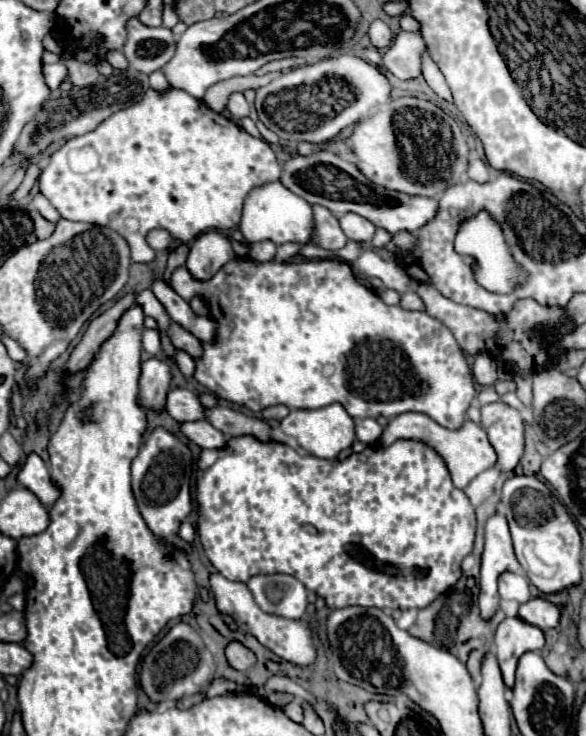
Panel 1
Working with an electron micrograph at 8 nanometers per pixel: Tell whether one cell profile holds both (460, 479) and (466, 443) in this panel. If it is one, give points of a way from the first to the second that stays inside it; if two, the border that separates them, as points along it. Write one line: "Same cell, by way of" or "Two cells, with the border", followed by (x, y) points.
Same cell, by way of (463, 461)

